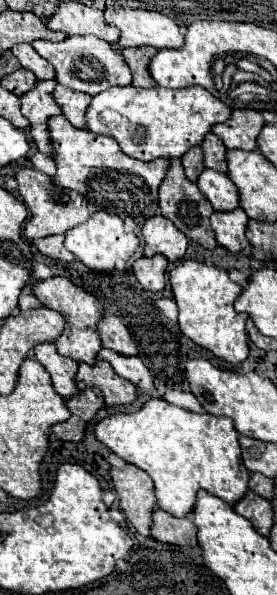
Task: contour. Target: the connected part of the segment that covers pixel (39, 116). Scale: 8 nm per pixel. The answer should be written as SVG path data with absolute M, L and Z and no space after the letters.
M45 80L45 82L37 82L37 86L21 96L21 112L23 116L31 122L31 136L39 148L39 152L43 152L45 156L51 156L51 140L47 136L47 120L51 116L59 116L61 108L57 106L57 102L53 100L53 88L55 88L55 80Z

